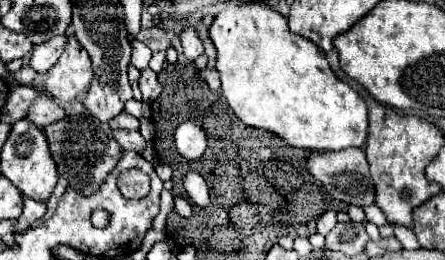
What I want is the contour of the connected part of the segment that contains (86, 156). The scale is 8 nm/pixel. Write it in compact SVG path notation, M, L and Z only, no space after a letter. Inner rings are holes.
M89 113L65 115L63 119L47 125L43 133L47 137L51 157L57 163L59 175L65 177L71 187L77 187L77 191L85 191L85 195L97 191L97 187L107 179L109 171L113 171L121 155L121 147L113 139L109 125L97 121Z

